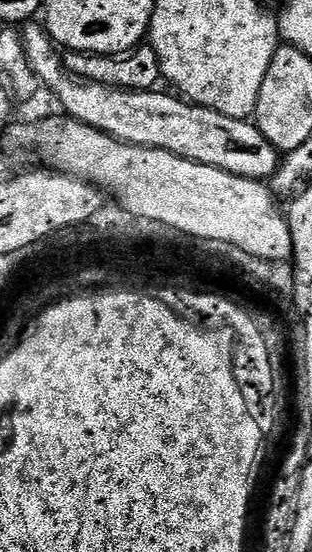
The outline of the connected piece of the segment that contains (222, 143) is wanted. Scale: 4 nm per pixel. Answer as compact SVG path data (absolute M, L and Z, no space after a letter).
M30 24L21 31L24 52L35 76L46 90L58 97L69 117L97 130L103 130L119 142L172 152L181 158L220 168L241 178L269 180L278 171L280 153L247 119L232 119L208 107L195 105L181 97L149 90L116 90L113 86L84 82L66 70L65 61L41 25Z

